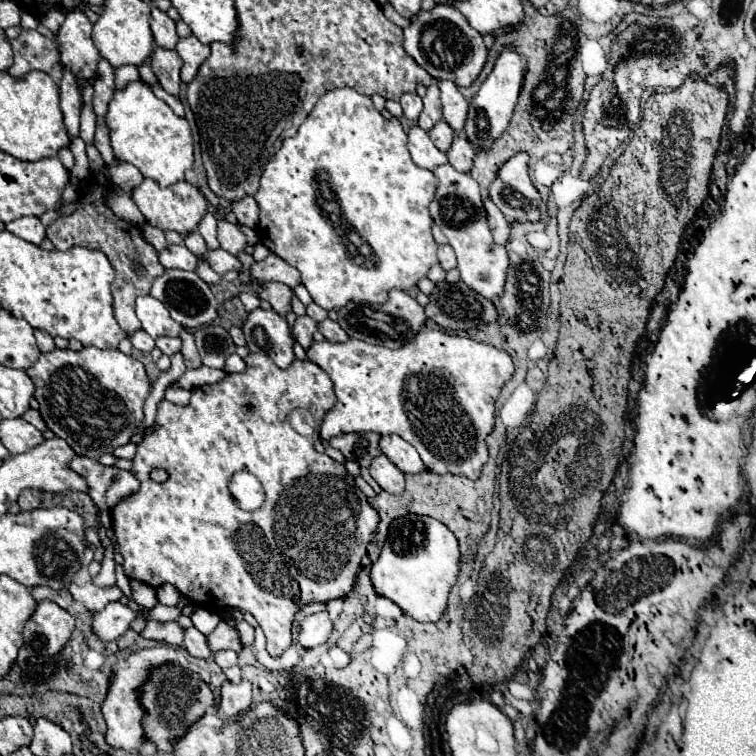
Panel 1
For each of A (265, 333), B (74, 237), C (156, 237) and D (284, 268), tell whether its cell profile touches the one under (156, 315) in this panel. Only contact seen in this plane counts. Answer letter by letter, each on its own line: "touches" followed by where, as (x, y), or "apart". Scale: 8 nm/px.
A: apart
B: touches (134, 308)
C: apart
D: apart

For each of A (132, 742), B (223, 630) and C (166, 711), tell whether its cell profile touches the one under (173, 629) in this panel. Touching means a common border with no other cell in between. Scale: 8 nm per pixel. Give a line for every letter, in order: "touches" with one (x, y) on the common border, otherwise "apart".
A: touches (168, 644)
B: apart
C: apart

